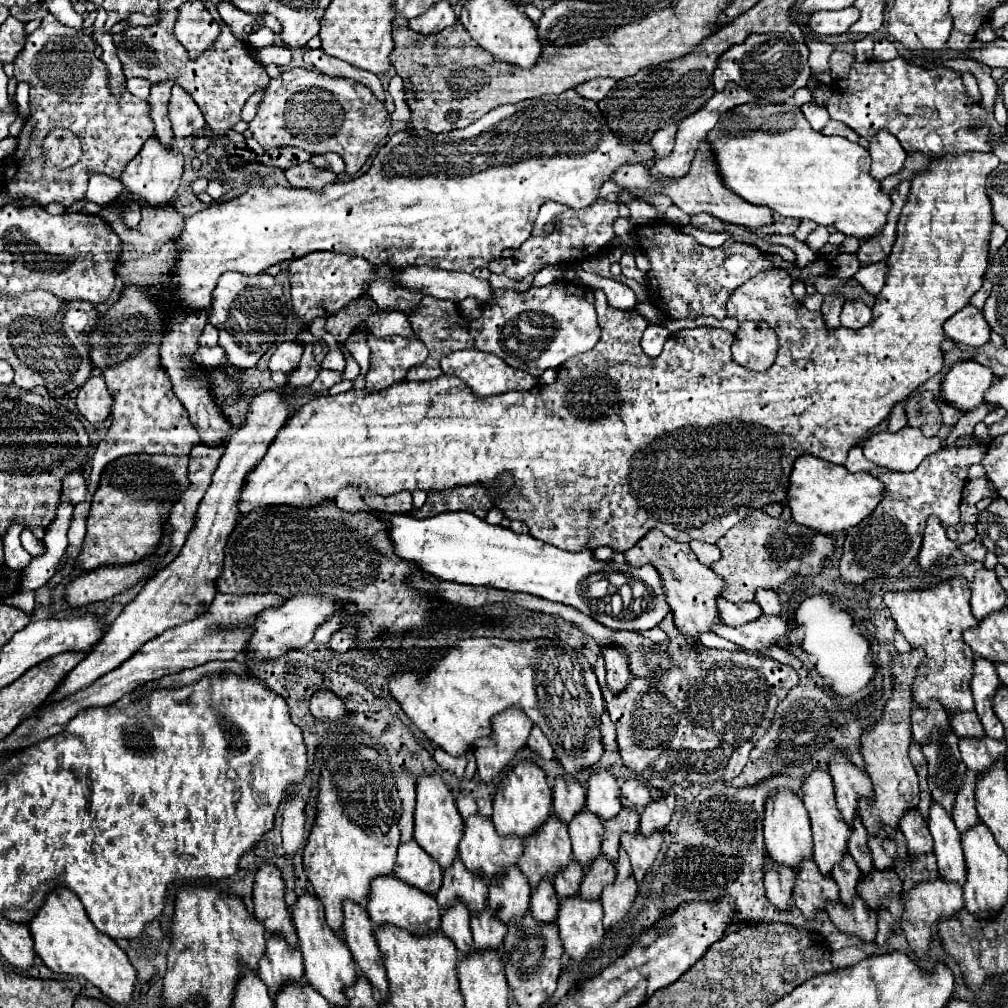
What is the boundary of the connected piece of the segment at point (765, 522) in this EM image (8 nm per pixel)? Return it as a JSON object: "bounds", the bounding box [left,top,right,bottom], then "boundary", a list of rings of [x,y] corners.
{"bounds":[712,505,834,603],"boundary":[[[788,505],[782,509],[780,517],[770,517],[758,509],[750,511],[748,519],[732,527],[716,545],[720,547],[722,557],[712,569],[726,581],[722,595],[732,603],[756,601],[754,595],[758,589],[778,589],[798,575],[818,575],[824,561],[834,553],[834,539],[794,523]]]}

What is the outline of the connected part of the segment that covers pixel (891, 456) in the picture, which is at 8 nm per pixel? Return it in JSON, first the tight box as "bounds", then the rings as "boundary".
{"bounds":[864,427,942,471],"boundary":[[[914,427],[898,433],[876,433],[864,441],[864,457],[890,471],[914,471],[928,455],[942,449],[940,437],[924,437]]]}

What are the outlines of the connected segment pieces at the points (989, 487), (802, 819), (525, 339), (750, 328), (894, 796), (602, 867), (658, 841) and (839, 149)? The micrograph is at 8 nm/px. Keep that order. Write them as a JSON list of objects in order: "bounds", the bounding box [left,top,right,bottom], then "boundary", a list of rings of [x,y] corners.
[{"bounds":[962,477,998,505],"boundary":[[[982,477],[982,479],[968,479],[966,493],[964,493],[962,499],[964,499],[966,503],[976,505],[976,503],[978,503],[980,499],[984,499],[984,497],[998,497],[994,485],[988,483],[986,477]]]},{"bounds":[764,791,812,871],"boundary":[[[778,791],[768,797],[764,813],[764,845],[768,857],[778,867],[792,867],[792,871],[798,871],[800,863],[812,859],[812,831],[808,811],[802,799],[792,791]]]},{"bounds":[472,281,600,377],"boundary":[[[554,281],[546,287],[530,287],[526,293],[508,289],[496,289],[494,299],[482,307],[480,319],[474,319],[472,329],[480,333],[480,351],[488,351],[504,359],[510,367],[528,371],[540,377],[546,369],[558,369],[566,359],[590,351],[600,339],[600,327],[596,321],[594,293],[586,285],[574,285],[572,281]]]},{"bounds":[732,322,778,371],"boundary":[[[741,322],[734,335],[732,357],[738,365],[750,371],[766,371],[772,367],[778,353],[778,337],[765,322]]]},{"bounds":[860,649,924,837],"boundary":[[[914,649],[910,655],[900,655],[892,663],[892,675],[894,675],[894,695],[884,707],[884,717],[862,737],[862,755],[866,763],[866,771],[874,785],[874,801],[872,803],[860,803],[860,819],[864,827],[868,829],[868,835],[886,837],[884,825],[898,831],[900,819],[904,813],[918,807],[920,793],[918,793],[918,775],[916,769],[908,757],[908,749],[912,745],[912,683],[916,681],[918,673],[922,671],[924,663],[924,651]]]},{"bounds":[580,857,616,901],"boundary":[[[596,857],[594,863],[586,869],[584,877],[582,877],[582,885],[580,885],[580,899],[588,899],[588,901],[600,901],[600,895],[604,891],[604,887],[608,883],[612,883],[612,879],[616,879],[616,869],[614,865],[604,857]]]},{"bounds":[622,833,662,885],"boundary":[[[640,833],[636,835],[622,835],[622,847],[630,857],[632,869],[634,869],[634,877],[638,881],[638,885],[642,885],[646,873],[652,869],[660,847],[662,847],[662,835],[654,833],[652,837],[644,837]]]},{"bounds":[708,103,890,239],"boundary":[[[748,103],[738,105],[724,115],[720,115],[716,127],[708,133],[708,145],[712,147],[712,155],[716,159],[716,167],[724,185],[754,205],[770,207],[772,211],[794,217],[794,219],[810,219],[818,225],[834,225],[844,235],[854,235],[858,239],[868,239],[886,223],[886,215],[890,211],[890,197],[882,193],[880,181],[870,175],[870,155],[858,143],[852,143],[844,137],[828,137],[814,131],[804,113],[798,107],[790,107],[788,103]]]}]

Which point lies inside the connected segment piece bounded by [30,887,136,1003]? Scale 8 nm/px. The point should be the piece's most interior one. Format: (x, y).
(66, 940)

